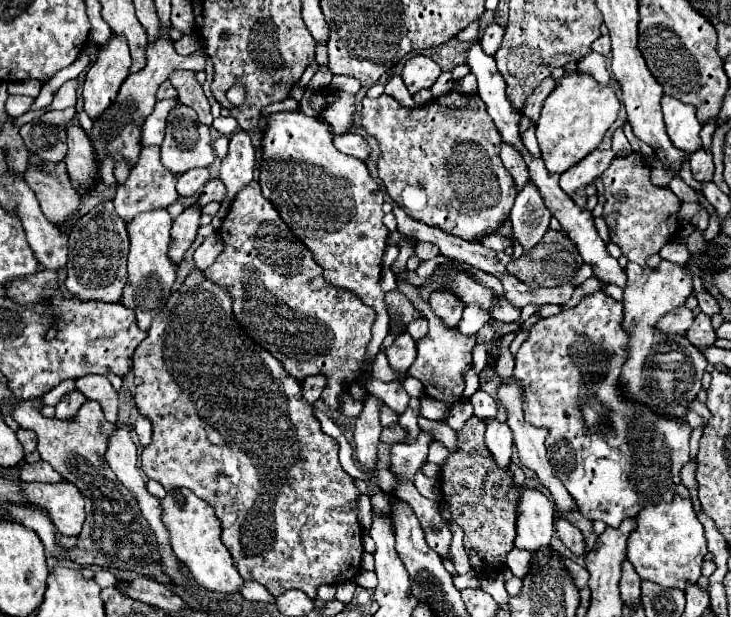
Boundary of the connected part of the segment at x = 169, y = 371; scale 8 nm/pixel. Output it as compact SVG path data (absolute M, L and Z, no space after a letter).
M192 270L178 292L170 294L162 312L152 320L148 338L134 352L134 374L142 378L142 384L134 392L134 402L140 414L148 416L152 422L152 442L142 452L142 472L146 478L160 482L166 490L170 488L188 488L198 498L206 500L222 522L222 544L232 554L234 566L244 580L254 580L268 588L272 596L280 596L286 590L302 590L308 598L316 598L316 590L322 584L340 584L354 580L362 570L362 528L358 524L358 496L360 490L354 486L354 478L348 476L338 460L338 442L326 436L320 428L320 422L312 414L312 404L302 398L302 388L296 378L292 378L284 366L262 346L252 342L242 330L238 320L232 314L230 294L206 280L204 272Z

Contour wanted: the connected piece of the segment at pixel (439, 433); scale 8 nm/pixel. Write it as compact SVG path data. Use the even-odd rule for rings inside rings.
M418 416L418 424L420 424L420 428L422 428L422 430L430 432L434 440L442 442L442 444L448 448L448 452L454 452L454 448L458 448L458 442L456 442L456 432L454 432L454 430L452 430L446 422L442 424L442 422L424 420L422 416Z

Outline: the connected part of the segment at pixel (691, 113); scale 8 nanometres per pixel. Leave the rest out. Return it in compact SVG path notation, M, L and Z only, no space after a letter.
M672 96L662 98L662 114L666 122L666 132L676 148L686 154L702 148L700 128L702 124L696 118L696 108L692 104L684 104Z

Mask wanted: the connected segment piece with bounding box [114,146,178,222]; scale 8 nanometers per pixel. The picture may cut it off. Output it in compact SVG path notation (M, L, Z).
M148 146L148 148L144 148L140 152L140 160L132 168L128 180L124 184L120 184L118 194L114 198L114 206L116 206L116 214L124 222L128 222L136 214L140 214L140 212L150 212L150 210L156 210L156 208L166 208L166 206L170 206L176 200L178 200L176 176L160 162L160 148L158 146Z

